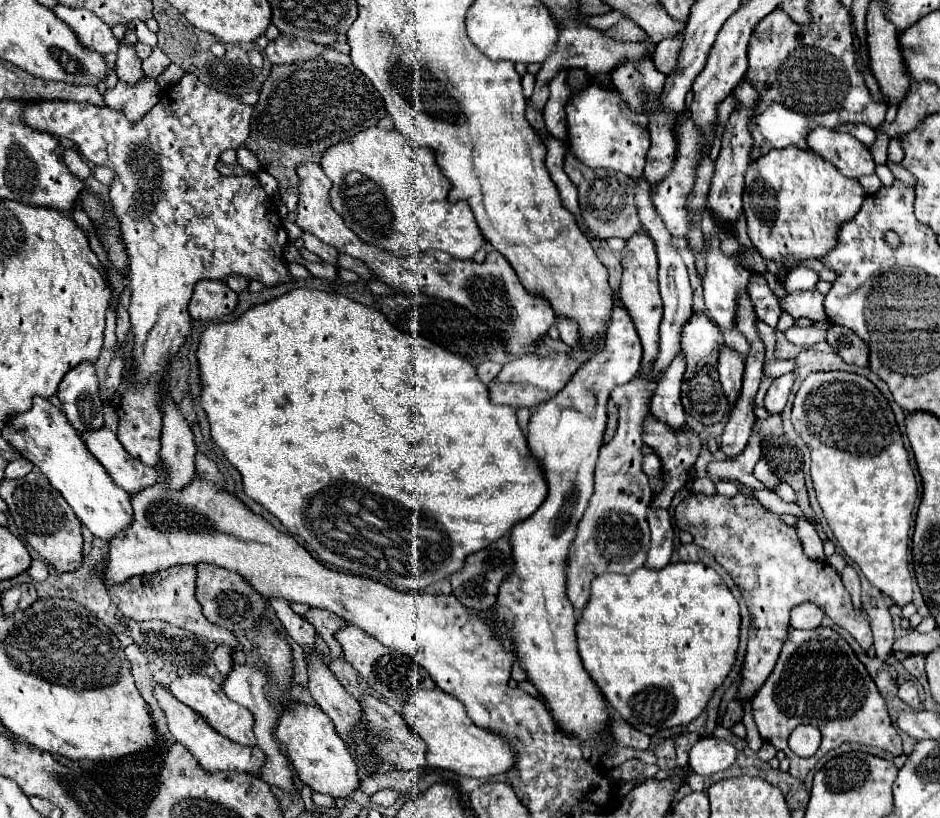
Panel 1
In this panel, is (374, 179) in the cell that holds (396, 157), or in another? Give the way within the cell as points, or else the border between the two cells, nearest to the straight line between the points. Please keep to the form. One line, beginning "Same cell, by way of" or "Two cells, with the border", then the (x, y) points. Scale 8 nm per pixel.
Same cell, by way of (392, 172)

